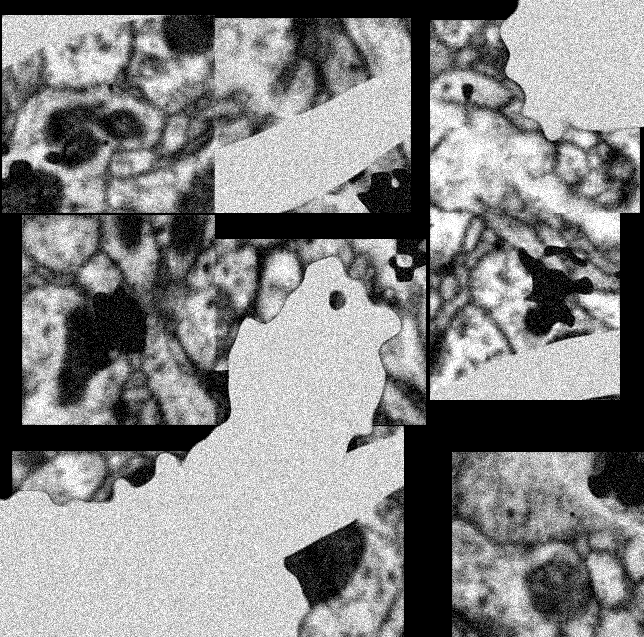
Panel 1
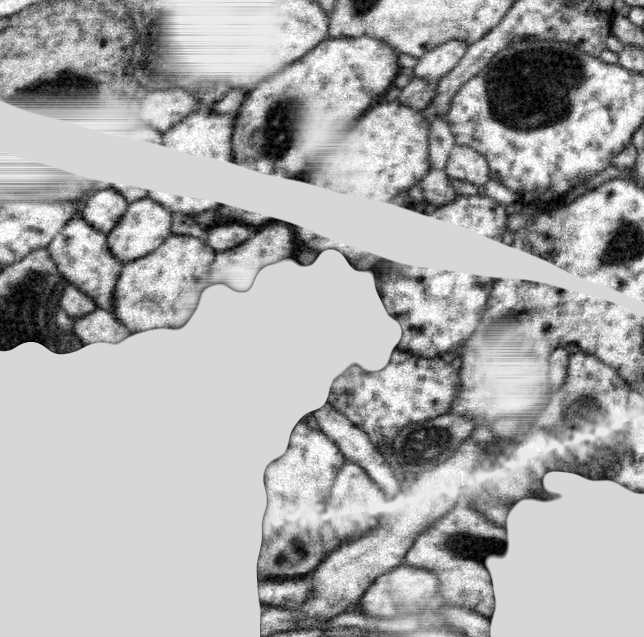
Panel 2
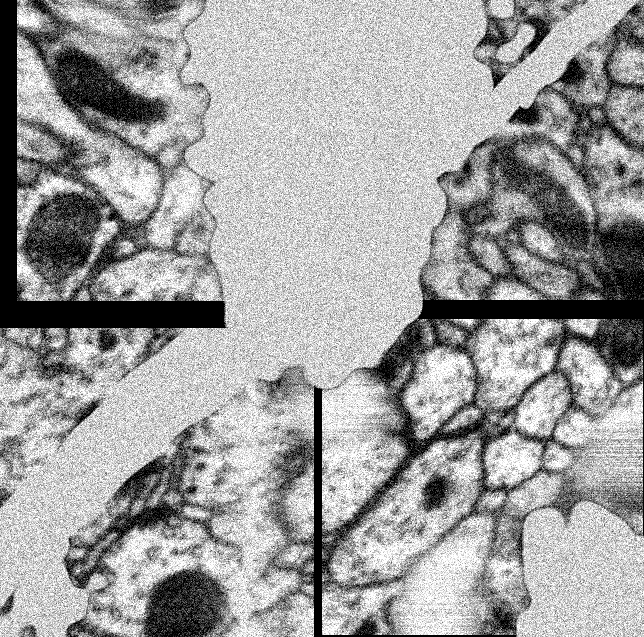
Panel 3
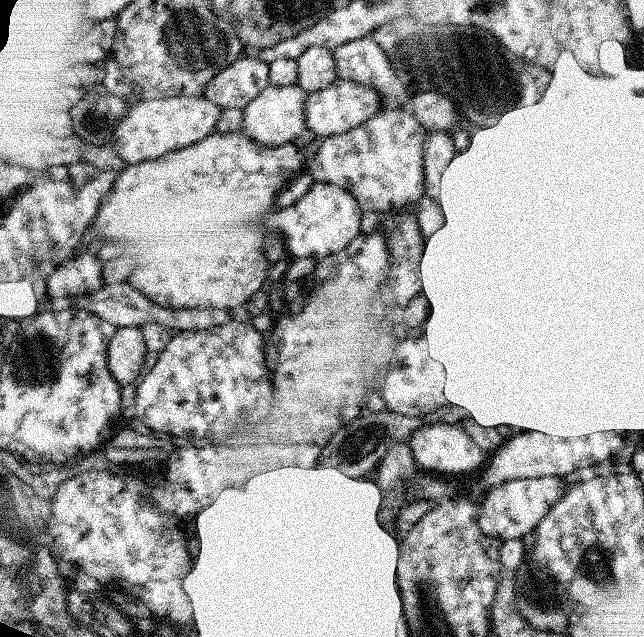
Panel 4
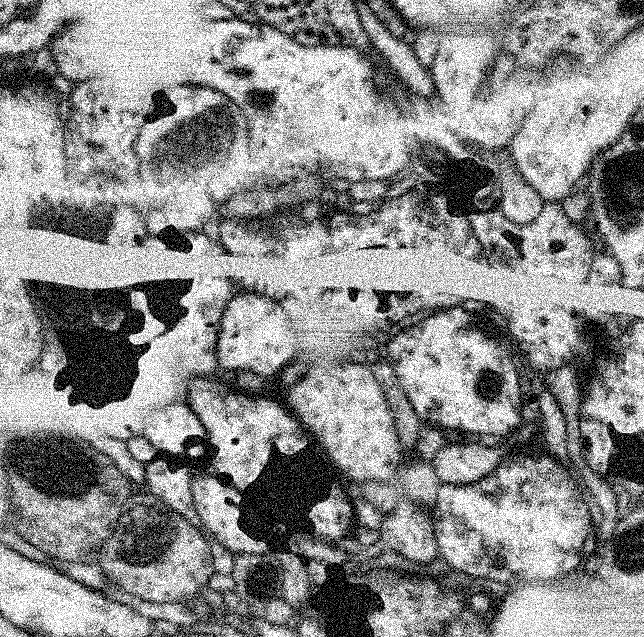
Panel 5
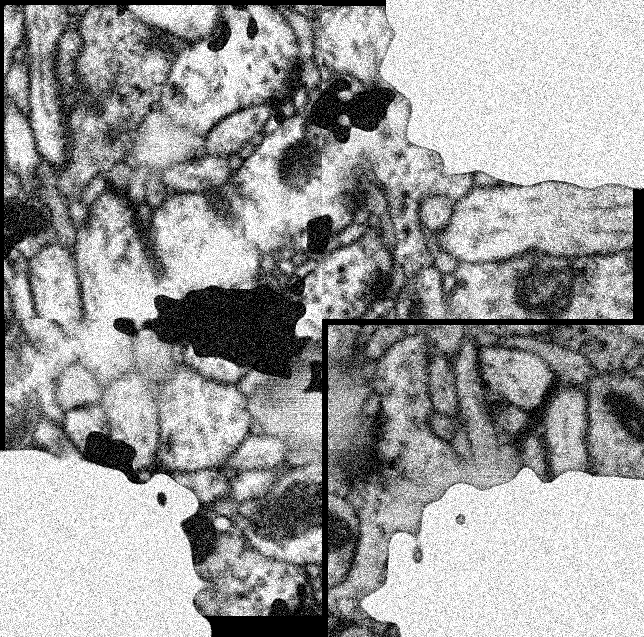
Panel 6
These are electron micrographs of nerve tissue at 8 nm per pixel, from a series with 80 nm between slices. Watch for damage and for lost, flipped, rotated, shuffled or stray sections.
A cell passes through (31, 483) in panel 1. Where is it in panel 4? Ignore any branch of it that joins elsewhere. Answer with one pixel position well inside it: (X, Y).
(150, 127)

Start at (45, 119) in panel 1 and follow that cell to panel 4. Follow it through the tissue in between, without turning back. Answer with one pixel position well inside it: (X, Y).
(119, 530)

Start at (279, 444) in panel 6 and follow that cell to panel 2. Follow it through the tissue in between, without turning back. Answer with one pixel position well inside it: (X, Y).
(99, 330)

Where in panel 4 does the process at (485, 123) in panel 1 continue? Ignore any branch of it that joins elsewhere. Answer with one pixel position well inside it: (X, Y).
(364, 60)

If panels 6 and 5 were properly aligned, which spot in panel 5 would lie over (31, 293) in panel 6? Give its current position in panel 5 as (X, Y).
(212, 525)

